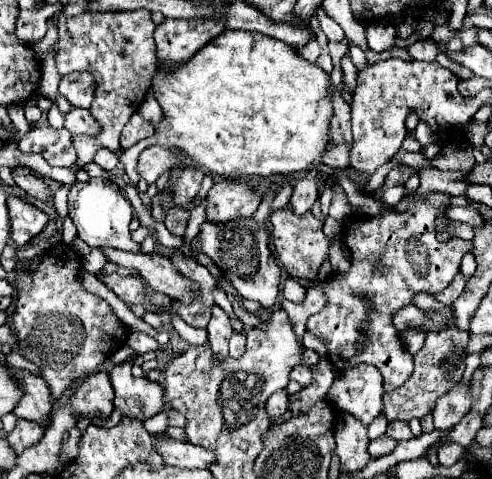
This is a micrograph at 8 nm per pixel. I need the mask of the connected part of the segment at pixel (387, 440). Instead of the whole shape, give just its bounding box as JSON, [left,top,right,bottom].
[367,435,397,459]

